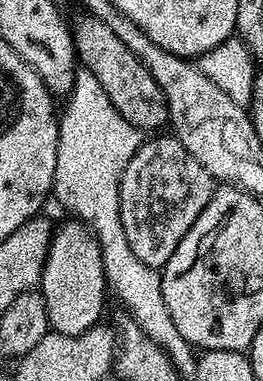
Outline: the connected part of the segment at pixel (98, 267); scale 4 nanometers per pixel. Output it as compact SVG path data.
M68 218L52 234L52 245L38 285L41 298L46 302L49 329L58 334L77 336L101 323L106 297L106 281L102 254L95 236L75 218Z

